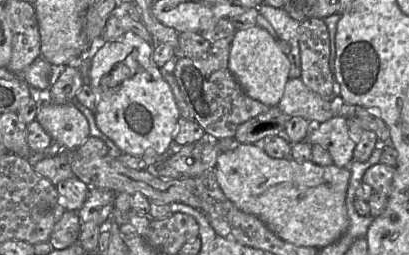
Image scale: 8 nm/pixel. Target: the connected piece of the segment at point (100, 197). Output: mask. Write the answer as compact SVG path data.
M89 189L89 194L78 211L81 225L90 221L103 225L114 207L115 197L116 193L110 189Z

